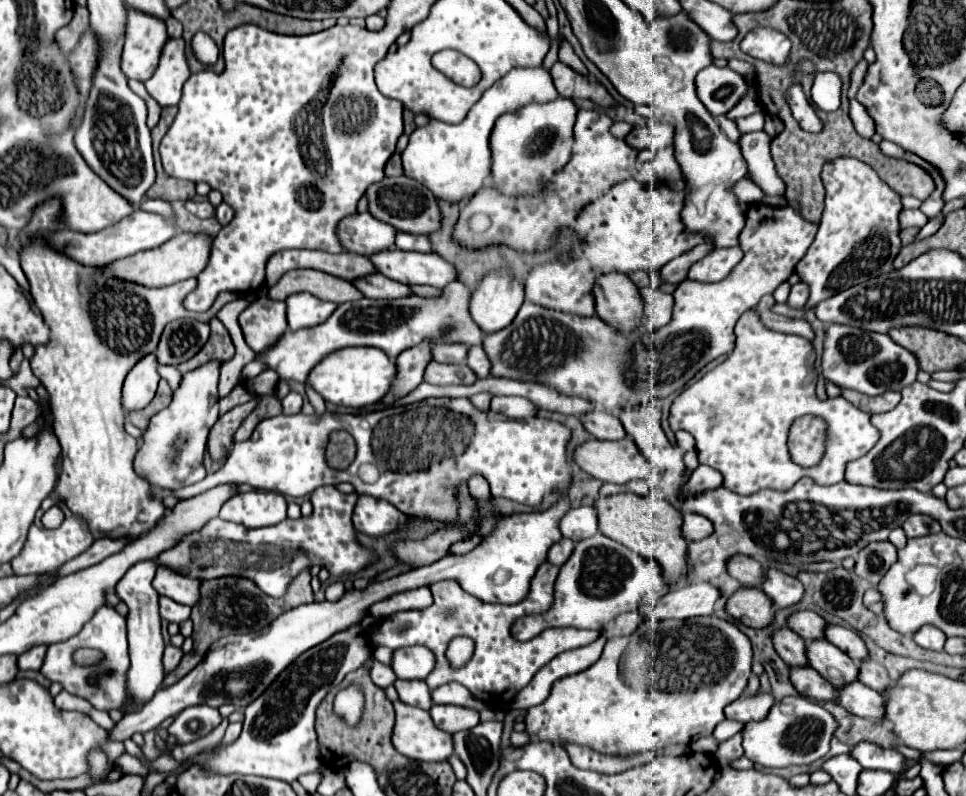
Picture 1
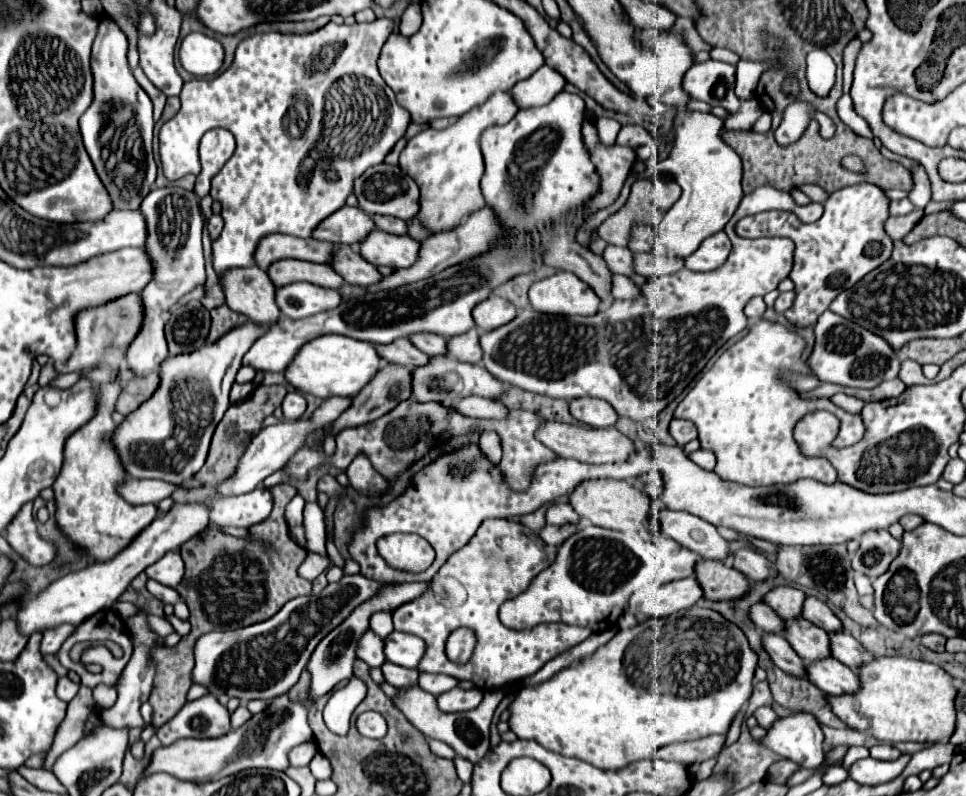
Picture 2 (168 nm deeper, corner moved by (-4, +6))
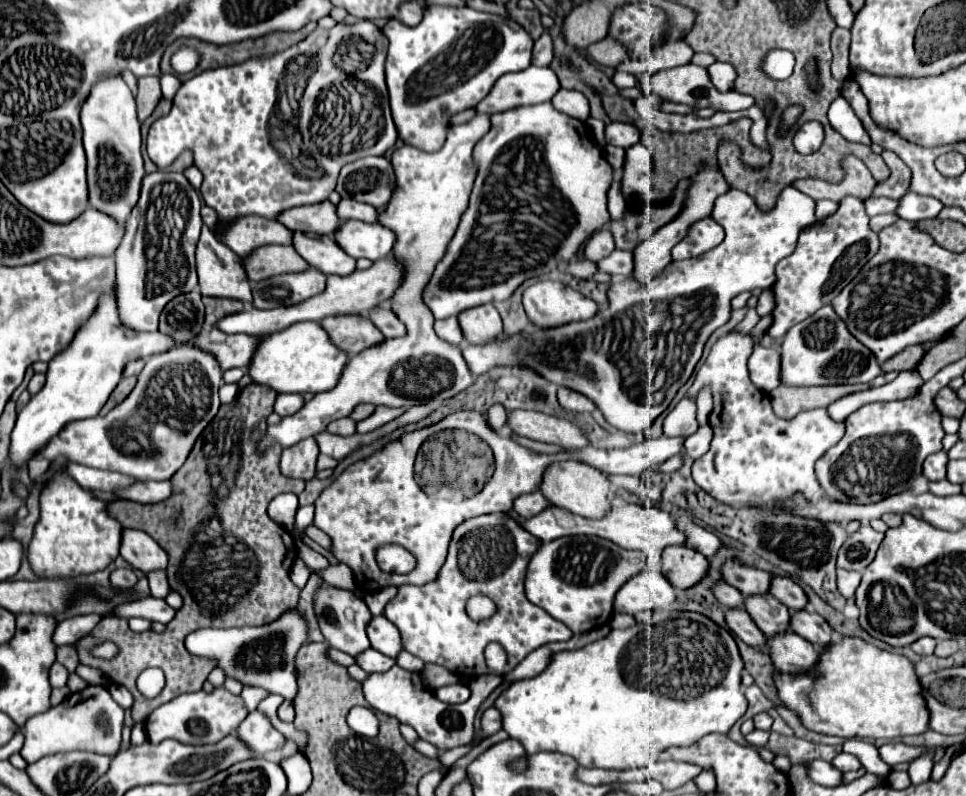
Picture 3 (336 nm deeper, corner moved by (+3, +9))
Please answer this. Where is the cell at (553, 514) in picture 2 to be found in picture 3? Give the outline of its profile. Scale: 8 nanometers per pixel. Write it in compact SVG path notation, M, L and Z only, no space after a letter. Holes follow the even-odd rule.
M533 491L529 495L521 495L519 499L515 499L513 509L523 515L523 517L533 517L537 513L541 513L545 507L549 507L549 501L545 499L545 495L541 491Z

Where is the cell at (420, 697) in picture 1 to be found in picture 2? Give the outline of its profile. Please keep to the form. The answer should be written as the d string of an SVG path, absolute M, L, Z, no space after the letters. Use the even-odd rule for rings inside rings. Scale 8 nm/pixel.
M392 662L382 664L382 674L384 674L384 680L388 684L396 686L396 688L414 686L418 682L418 670L404 668L404 666L398 666L398 664L392 664Z

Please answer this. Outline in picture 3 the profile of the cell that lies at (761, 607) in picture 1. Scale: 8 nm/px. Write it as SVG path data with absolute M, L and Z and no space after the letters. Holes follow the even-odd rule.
M673 545L663 553L663 573L677 589L691 589L709 573L709 559L691 547Z

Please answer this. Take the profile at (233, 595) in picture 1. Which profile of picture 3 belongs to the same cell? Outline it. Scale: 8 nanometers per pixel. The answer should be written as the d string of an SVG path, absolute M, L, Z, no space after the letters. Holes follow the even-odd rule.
M251 383L239 391L239 395L233 403L221 405L215 419L205 427L205 431L197 439L185 465L171 477L173 497L169 497L161 503L155 503L155 505L143 505L143 503L135 503L135 501L113 501L109 505L111 515L115 519L119 519L123 523L123 527L149 533L167 551L167 555L169 555L169 565L167 565L169 587L183 597L183 607L177 611L175 619L167 625L167 629L163 633L153 633L153 631L133 633L129 629L127 619L107 615L99 621L99 625L87 637L83 637L79 641L79 661L83 665L89 665L89 667L103 671L111 683L123 685L133 693L135 703L133 703L131 715L133 715L135 723L143 723L151 715L151 711L155 711L165 701L169 701L181 693L199 691L203 687L213 665L201 665L201 659L187 655L183 641L191 631L201 629L201 627L263 625L263 623L277 619L283 611L297 607L301 589L289 579L289 569L295 561L293 557L297 557L295 539L281 525L277 525L275 521L269 519L267 505L279 493L301 493L305 487L305 481L289 479L289 477L283 477L279 473L281 447L271 449L261 459L255 455L255 445L261 439L265 425L267 425L265 419L267 419L267 415L273 413L275 397L277 397L277 393L271 387ZM101 641L115 641L119 645L119 655L111 661L95 659L89 653L89 649ZM147 667L163 669L165 679L167 679L163 691L153 699L143 697L135 685L139 673L145 671Z

